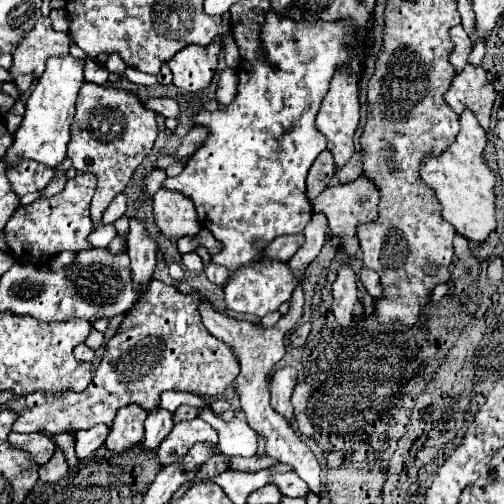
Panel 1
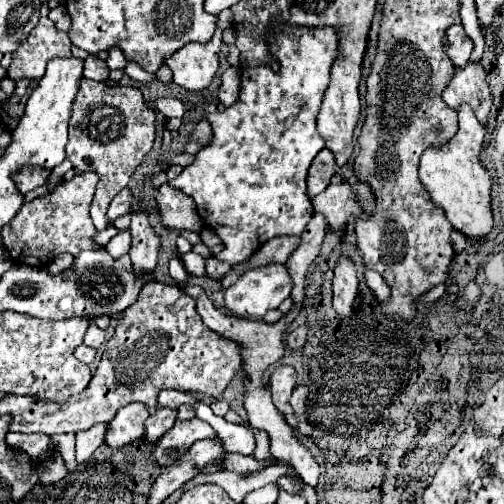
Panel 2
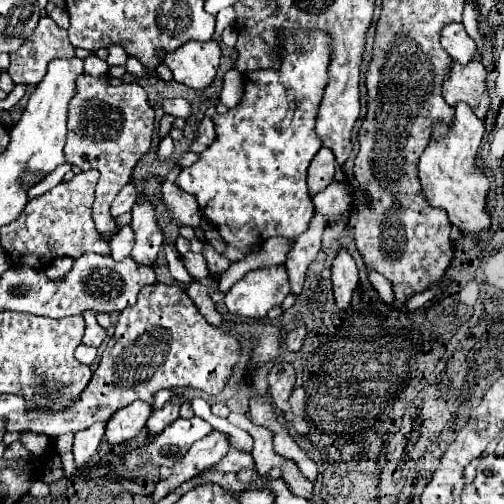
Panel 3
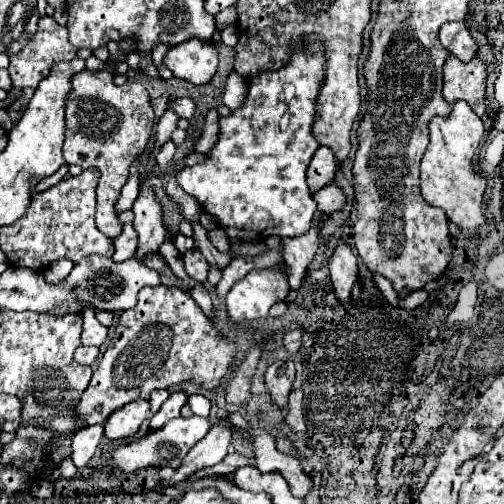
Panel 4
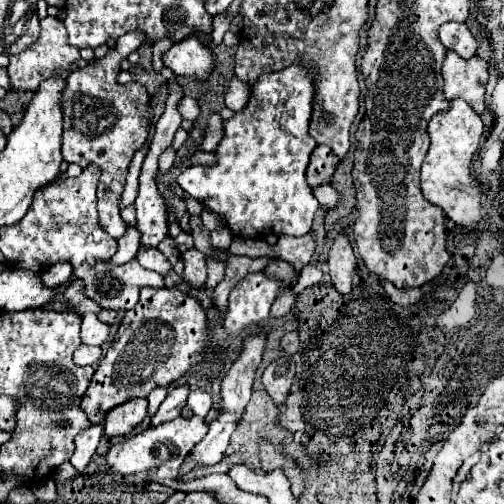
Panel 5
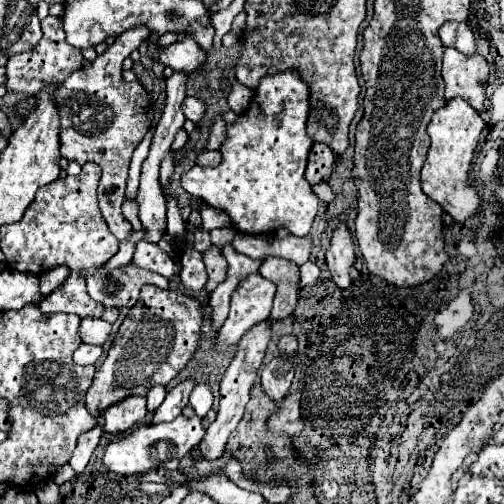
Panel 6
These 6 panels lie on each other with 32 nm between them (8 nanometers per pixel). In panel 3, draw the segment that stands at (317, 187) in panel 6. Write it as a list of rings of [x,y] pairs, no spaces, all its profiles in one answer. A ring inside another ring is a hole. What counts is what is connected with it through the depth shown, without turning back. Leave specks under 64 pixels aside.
[[[332,182],[328,188],[318,192],[312,200],[314,200],[316,212],[326,216],[328,222],[338,220],[350,206],[354,206],[354,198],[350,198],[346,186],[338,182]]]

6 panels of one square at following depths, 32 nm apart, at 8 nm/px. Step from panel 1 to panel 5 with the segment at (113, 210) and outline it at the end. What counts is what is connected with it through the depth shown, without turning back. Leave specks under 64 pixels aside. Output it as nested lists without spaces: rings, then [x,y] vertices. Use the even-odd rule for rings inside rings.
[[[150,140],[144,142],[144,148],[136,150],[134,158],[132,158],[132,164],[130,164],[130,170],[128,170],[128,178],[126,178],[126,188],[124,188],[124,194],[122,194],[122,202],[120,206],[128,206],[136,200],[136,194],[138,194],[138,176],[140,176],[140,168],[142,168],[142,162],[148,154],[148,146],[150,146]]]

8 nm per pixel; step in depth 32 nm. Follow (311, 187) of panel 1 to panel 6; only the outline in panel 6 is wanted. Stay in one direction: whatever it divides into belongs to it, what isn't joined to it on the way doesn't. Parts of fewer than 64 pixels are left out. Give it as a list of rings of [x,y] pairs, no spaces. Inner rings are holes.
[[[314,142],[314,146],[310,148],[310,154],[308,154],[308,162],[305,170],[305,178],[310,184],[318,184],[318,182],[324,182],[328,180],[332,168],[334,168],[334,152],[320,144],[320,142]]]

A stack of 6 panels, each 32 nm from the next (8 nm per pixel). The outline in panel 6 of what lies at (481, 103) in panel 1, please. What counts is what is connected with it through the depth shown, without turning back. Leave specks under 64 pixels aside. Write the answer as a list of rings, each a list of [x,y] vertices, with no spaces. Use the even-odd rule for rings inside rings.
[[[454,48],[444,50],[442,78],[446,82],[446,98],[460,96],[478,112],[484,108],[484,92],[488,86],[488,62],[480,54],[464,56]]]

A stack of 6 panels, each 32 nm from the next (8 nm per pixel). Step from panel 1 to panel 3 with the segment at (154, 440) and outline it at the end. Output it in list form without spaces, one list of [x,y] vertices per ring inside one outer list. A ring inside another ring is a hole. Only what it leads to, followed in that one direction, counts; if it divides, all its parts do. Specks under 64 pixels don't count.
[[[174,396],[170,402],[166,402],[164,408],[154,410],[152,416],[148,418],[146,426],[148,426],[148,434],[158,434],[162,432],[172,420],[176,420],[180,414],[180,406],[182,406],[182,396]]]

